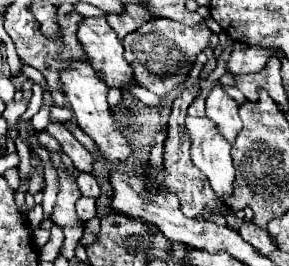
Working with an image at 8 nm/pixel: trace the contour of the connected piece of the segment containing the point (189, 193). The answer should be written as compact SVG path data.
M199 80L185 92L181 92L175 102L173 102L173 110L169 116L169 128L167 128L167 140L165 140L165 150L163 150L163 166L165 166L165 190L173 192L179 198L181 204L181 212L187 218L195 218L203 212L203 208L217 208L217 200L211 192L211 186L207 184L207 178L203 176L203 172L199 172L199 168L195 168L195 164L191 162L191 138L189 132L185 128L185 118L187 118L187 108L189 104L195 100L195 92L197 92Z

